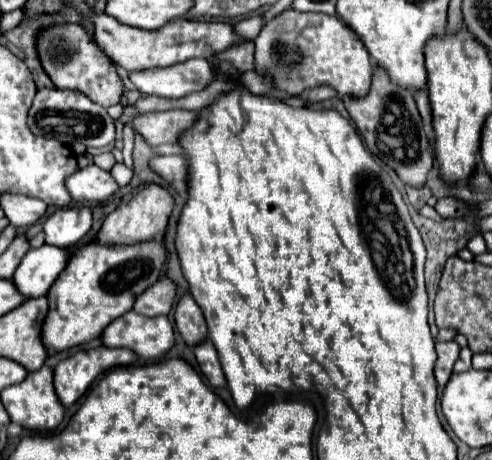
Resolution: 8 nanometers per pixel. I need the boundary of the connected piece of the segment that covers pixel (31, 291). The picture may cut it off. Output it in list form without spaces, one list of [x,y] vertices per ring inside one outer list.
[[[44,244],[42,248],[32,248],[20,262],[14,284],[26,298],[38,298],[48,292],[52,282],[68,264],[68,250]]]

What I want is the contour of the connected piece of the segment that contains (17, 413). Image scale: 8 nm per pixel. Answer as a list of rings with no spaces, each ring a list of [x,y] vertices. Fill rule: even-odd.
[[[42,366],[36,372],[30,372],[20,384],[8,386],[2,392],[2,404],[6,408],[6,412],[10,414],[12,422],[22,424],[28,430],[34,432],[44,432],[44,430],[54,430],[62,418],[64,418],[64,406],[60,404],[56,392],[54,392],[54,384],[52,384],[52,368]]]

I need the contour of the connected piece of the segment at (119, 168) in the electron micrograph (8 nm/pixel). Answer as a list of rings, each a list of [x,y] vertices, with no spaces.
[[[114,164],[114,168],[110,170],[110,174],[112,174],[112,178],[114,178],[120,186],[126,186],[126,184],[130,182],[130,178],[132,178],[132,170],[126,168],[124,164]]]

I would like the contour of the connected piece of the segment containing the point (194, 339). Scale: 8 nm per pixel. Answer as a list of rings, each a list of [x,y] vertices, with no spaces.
[[[192,296],[180,298],[180,302],[174,310],[174,322],[176,322],[176,328],[182,336],[182,340],[192,348],[202,344],[208,338],[204,314],[202,314],[200,306],[192,300]]]

